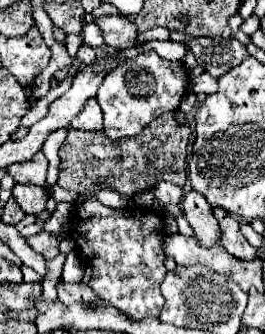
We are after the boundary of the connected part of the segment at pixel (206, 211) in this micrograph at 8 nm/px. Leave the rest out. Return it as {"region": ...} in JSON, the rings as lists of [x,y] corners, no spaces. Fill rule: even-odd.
{"region":[[[189,191],[183,201],[181,201],[181,209],[185,219],[189,221],[189,225],[195,231],[195,239],[199,245],[211,247],[217,245],[221,239],[221,229],[219,223],[213,215],[213,207],[205,201],[205,197],[201,197],[201,193],[197,191]]]}

